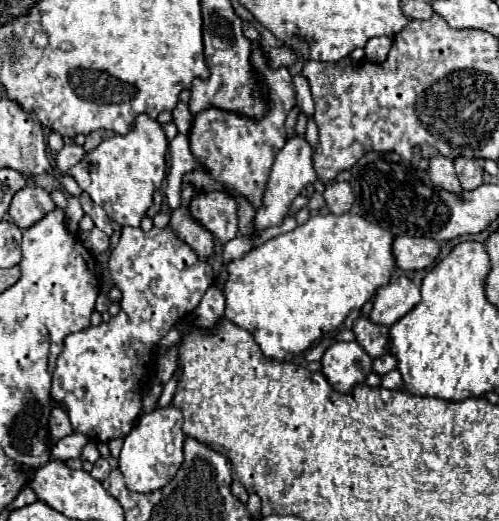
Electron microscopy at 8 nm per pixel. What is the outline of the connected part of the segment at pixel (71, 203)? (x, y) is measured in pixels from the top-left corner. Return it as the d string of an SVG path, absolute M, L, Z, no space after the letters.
M68 196L68 210L66 210L66 224L68 224L68 230L72 234L78 234L78 224L84 216L84 210L80 206L80 202L76 198L70 198Z

